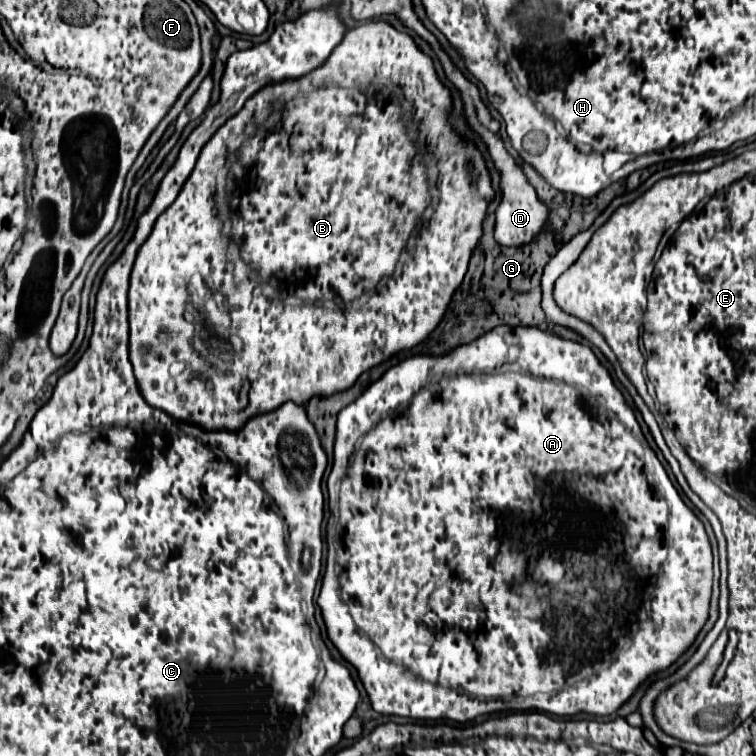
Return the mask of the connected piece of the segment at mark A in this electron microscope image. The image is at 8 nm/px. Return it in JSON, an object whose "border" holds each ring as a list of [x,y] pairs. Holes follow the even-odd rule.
{"border":[[[499,326],[483,334],[475,342],[451,350],[445,356],[411,356],[387,370],[353,404],[339,412],[333,450],[335,458],[327,480],[331,512],[327,522],[327,538],[341,534],[345,552],[337,558],[341,566],[339,582],[335,582],[335,558],[327,558],[317,606],[321,608],[329,640],[339,650],[343,660],[357,668],[359,680],[363,682],[371,706],[379,714],[415,720],[445,718],[461,724],[475,720],[475,716],[503,710],[539,710],[557,716],[607,716],[617,712],[649,676],[663,672],[673,662],[677,662],[677,658],[687,652],[687,648],[693,644],[695,636],[709,618],[713,560],[711,544],[705,534],[703,522],[683,502],[663,465],[646,441],[633,410],[613,384],[607,368],[601,366],[593,350],[585,344],[563,340],[535,326]],[[503,368],[511,368],[521,374],[507,372]],[[446,374],[447,378],[438,380]],[[661,548],[667,550],[667,556],[663,560]]]}

